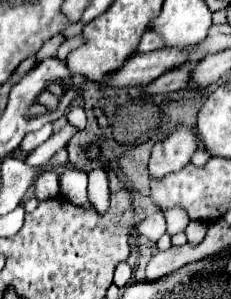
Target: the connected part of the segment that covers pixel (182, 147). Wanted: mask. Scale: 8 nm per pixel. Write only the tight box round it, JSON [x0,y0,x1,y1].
[150,123,198,179]

